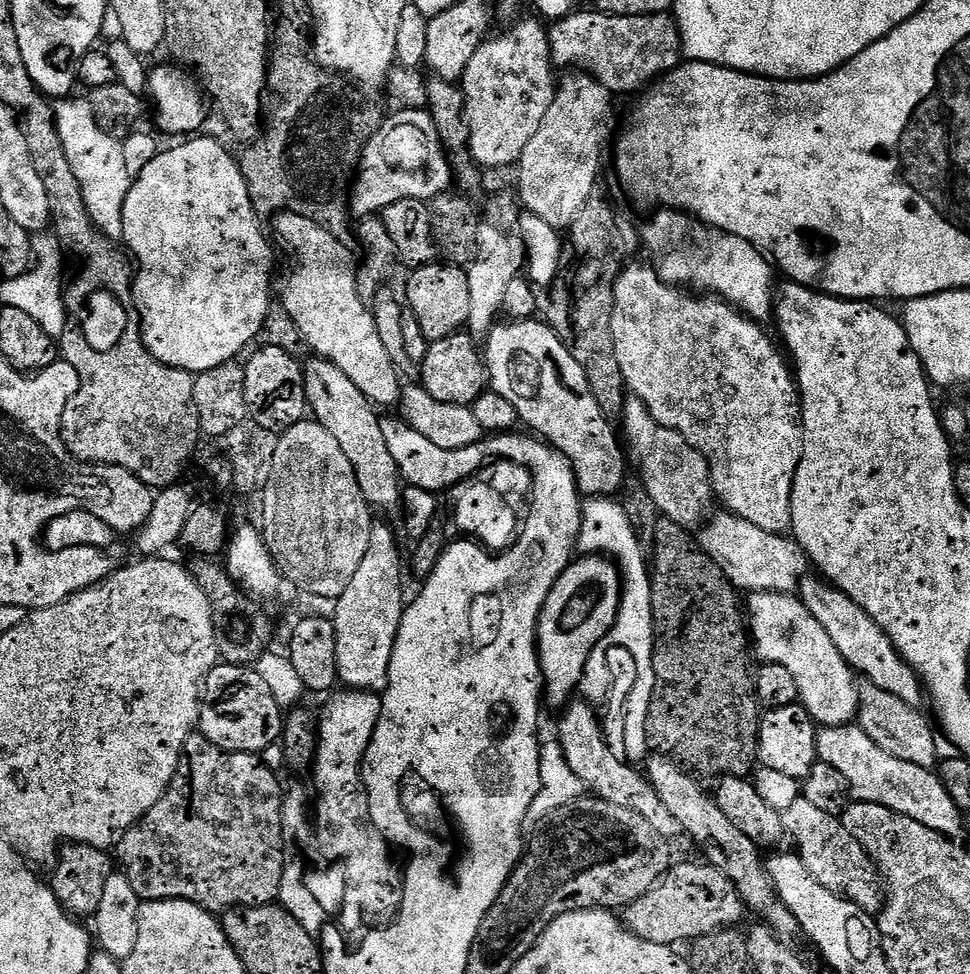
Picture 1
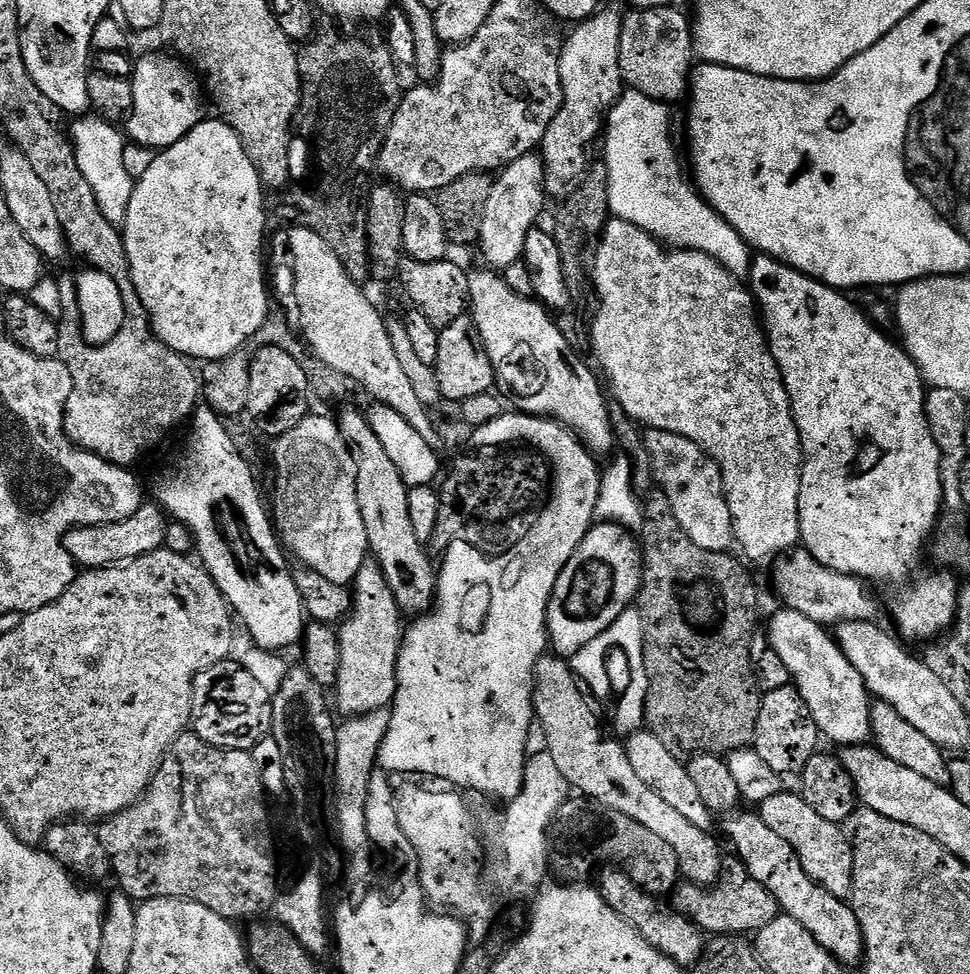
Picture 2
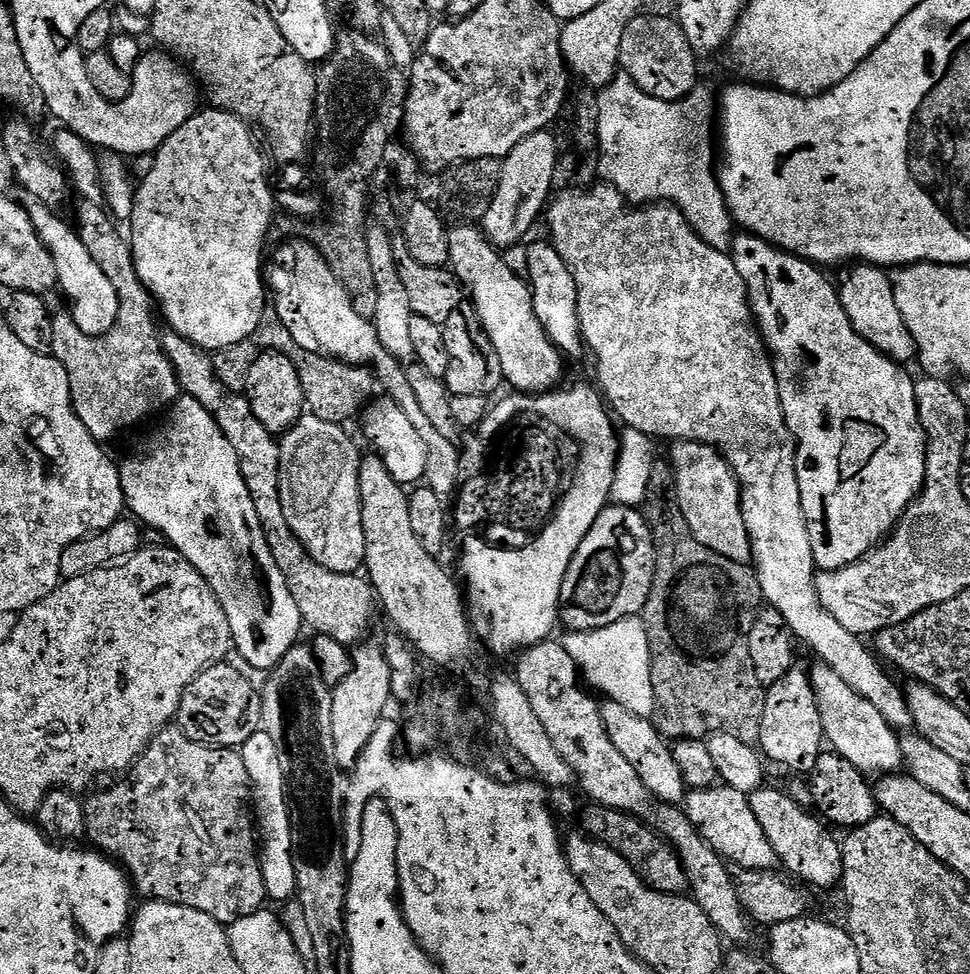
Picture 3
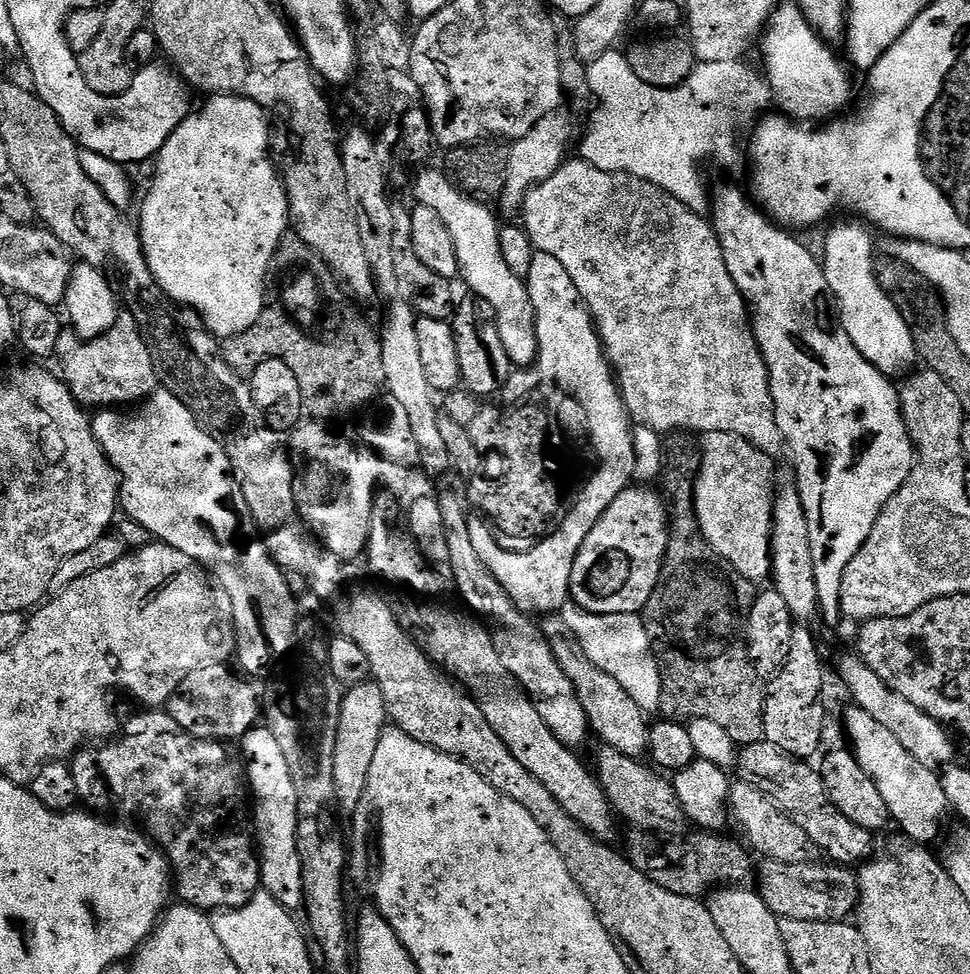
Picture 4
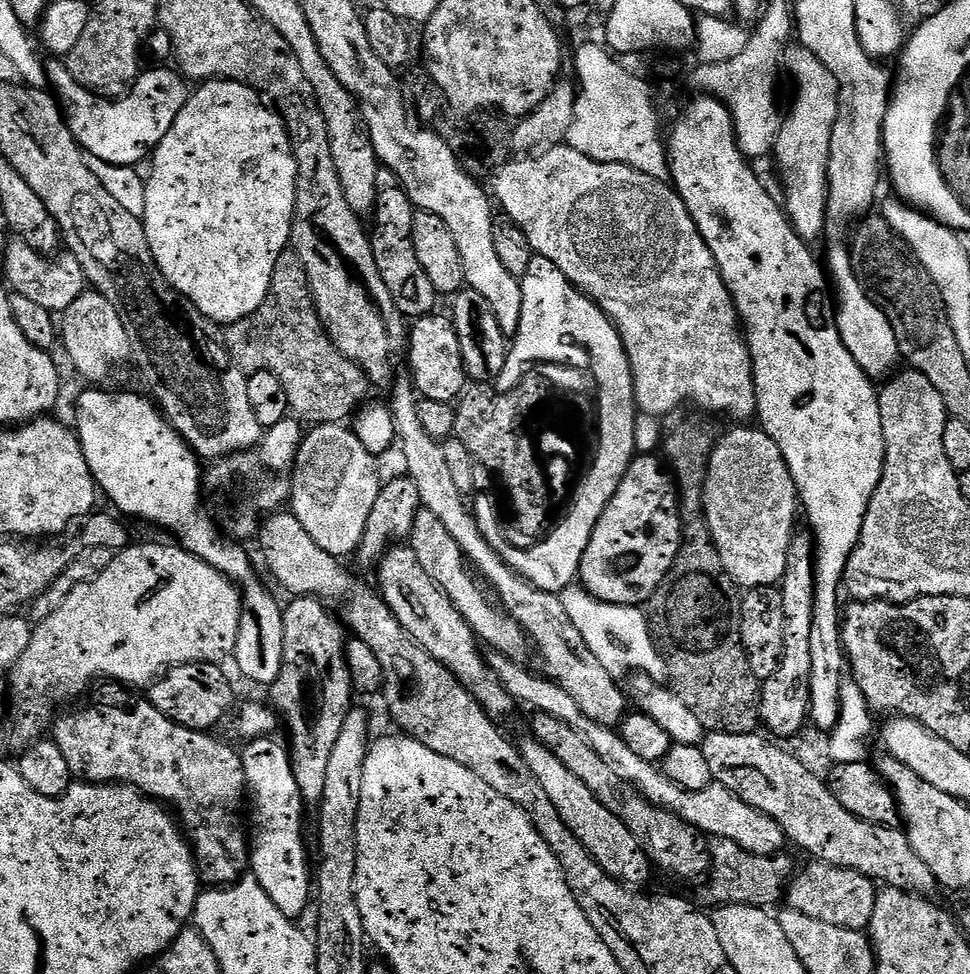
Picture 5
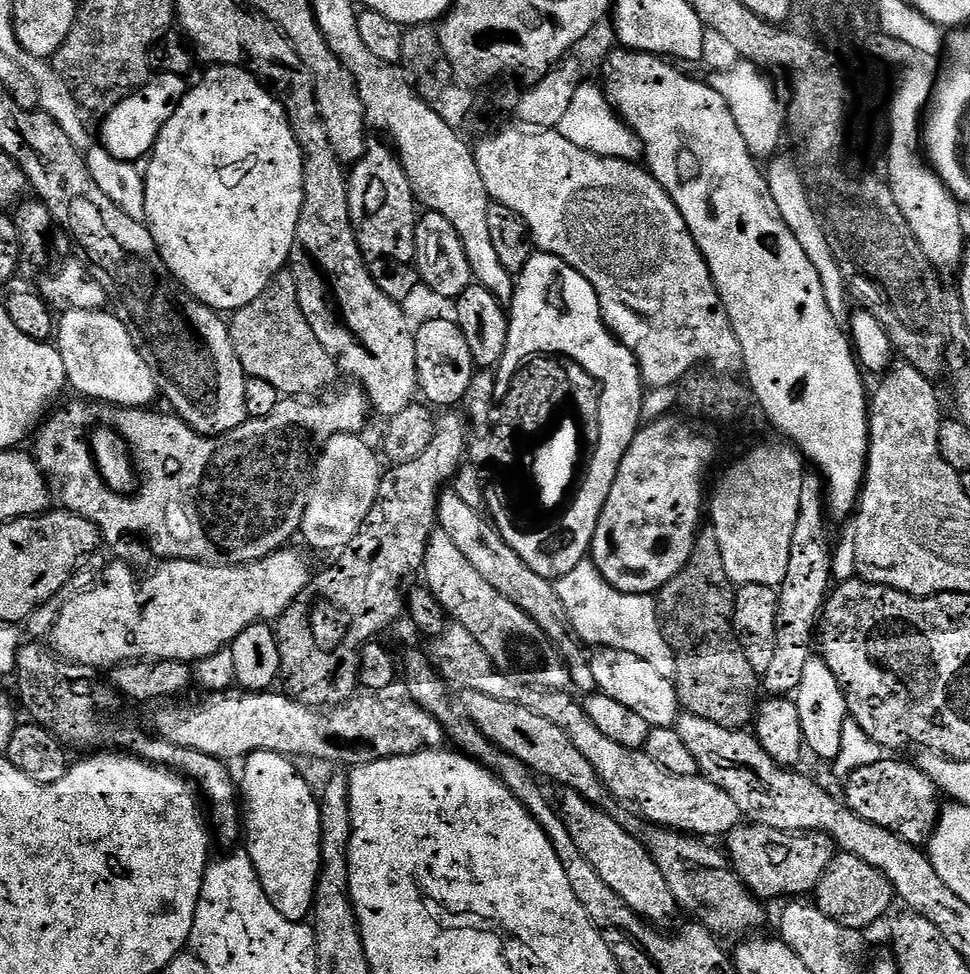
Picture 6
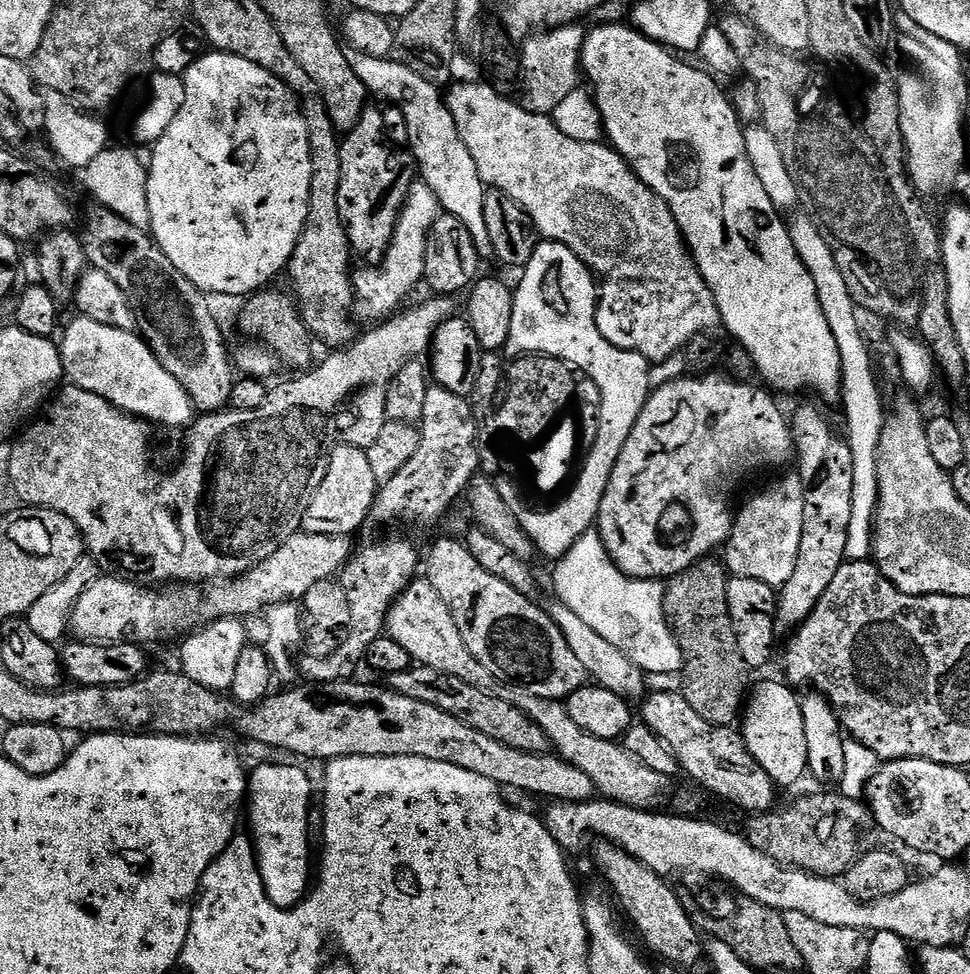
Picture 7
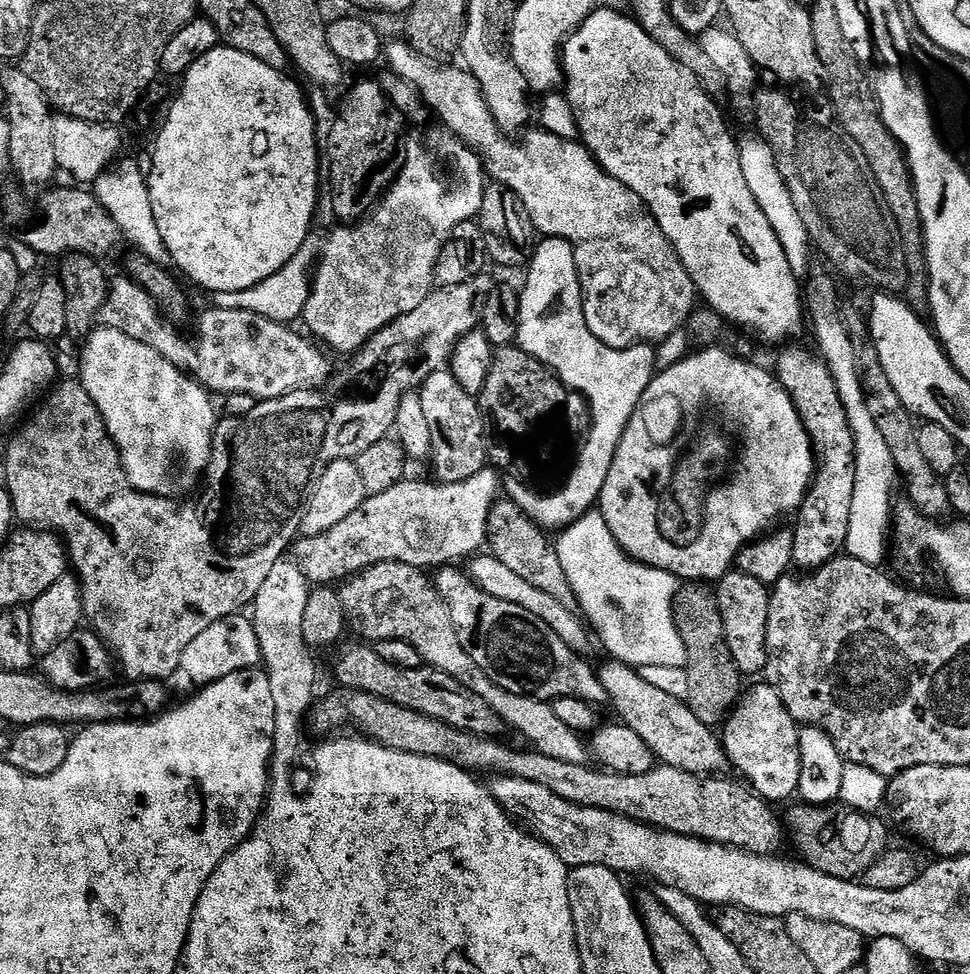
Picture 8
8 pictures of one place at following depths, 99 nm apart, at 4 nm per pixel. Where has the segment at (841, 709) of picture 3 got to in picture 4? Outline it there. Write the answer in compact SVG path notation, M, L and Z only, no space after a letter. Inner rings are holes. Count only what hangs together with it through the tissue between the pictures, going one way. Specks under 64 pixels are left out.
M848 706L843 709L843 731L846 733L847 743L850 742L850 751L856 757L862 770L874 782L878 788L878 794L882 794L882 802L886 802L888 815L901 828L903 835L909 841L921 846L931 845L931 840L940 832L940 823L944 820L944 815L949 815L950 809L946 794L940 786L940 779L929 765L919 764L866 710L855 706Z

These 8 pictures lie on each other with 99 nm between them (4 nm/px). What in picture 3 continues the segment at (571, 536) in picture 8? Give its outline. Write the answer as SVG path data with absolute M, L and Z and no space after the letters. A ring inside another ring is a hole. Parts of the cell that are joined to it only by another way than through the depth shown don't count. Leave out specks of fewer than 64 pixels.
M631 616L625 620L614 622L605 628L595 628L593 632L583 633L579 637L580 645L574 648L576 663L587 683L605 692L612 700L617 700L628 712L636 716L655 717L656 699L654 698L654 686L652 685L652 659L650 658L650 646L648 645L648 627L643 619Z

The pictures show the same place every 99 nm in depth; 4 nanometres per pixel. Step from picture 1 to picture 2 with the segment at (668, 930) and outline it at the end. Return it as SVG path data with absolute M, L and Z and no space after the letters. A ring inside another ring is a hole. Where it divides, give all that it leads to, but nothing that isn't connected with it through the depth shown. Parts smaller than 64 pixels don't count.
M732 858L720 869L720 876L711 887L684 882L675 889L675 911L693 920L701 932L718 936L744 936L755 934L770 926L774 918L782 915L778 902L762 882L758 882L746 870L739 858Z

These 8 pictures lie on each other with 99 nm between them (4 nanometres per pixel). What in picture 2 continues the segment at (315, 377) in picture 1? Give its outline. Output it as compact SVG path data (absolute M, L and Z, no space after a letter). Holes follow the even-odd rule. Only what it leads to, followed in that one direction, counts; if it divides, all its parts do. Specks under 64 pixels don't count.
M344 408L338 415L340 433L354 458L356 467L356 485L358 486L358 506L362 510L362 522L366 522L366 538L370 549L371 559L386 574L386 582L390 582L390 590L394 590L394 598L398 602L401 613L423 614L432 607L436 599L437 565L432 565L433 557L429 549L414 534L414 526L410 523L410 509L407 506L409 485L404 483L402 474L398 474L398 466L394 466L390 454L379 440L378 434L370 426L367 415L356 408Z

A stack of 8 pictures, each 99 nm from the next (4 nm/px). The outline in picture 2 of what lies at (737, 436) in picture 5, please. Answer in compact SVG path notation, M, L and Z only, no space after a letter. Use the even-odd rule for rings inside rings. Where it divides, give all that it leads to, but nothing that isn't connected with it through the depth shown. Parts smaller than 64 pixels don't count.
M650 428L643 433L643 439L650 454L655 483L664 491L663 499L672 507L678 526L686 530L690 542L702 546L702 550L728 552L734 544L734 533L720 467L694 442L678 434Z

